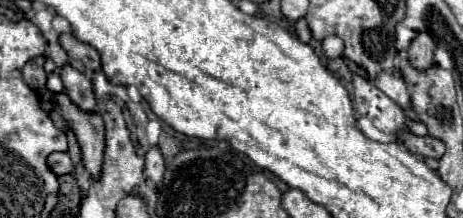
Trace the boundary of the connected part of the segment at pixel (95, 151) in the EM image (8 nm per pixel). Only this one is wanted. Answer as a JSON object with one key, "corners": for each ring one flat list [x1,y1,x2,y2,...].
{"corners":[[65,92,53,94,53,100,55,100,55,110,61,114,61,118,69,124,69,128,75,132,79,140,85,168,97,180,103,162,103,146,105,146,105,126,99,112,85,112,77,108,67,98]]}

